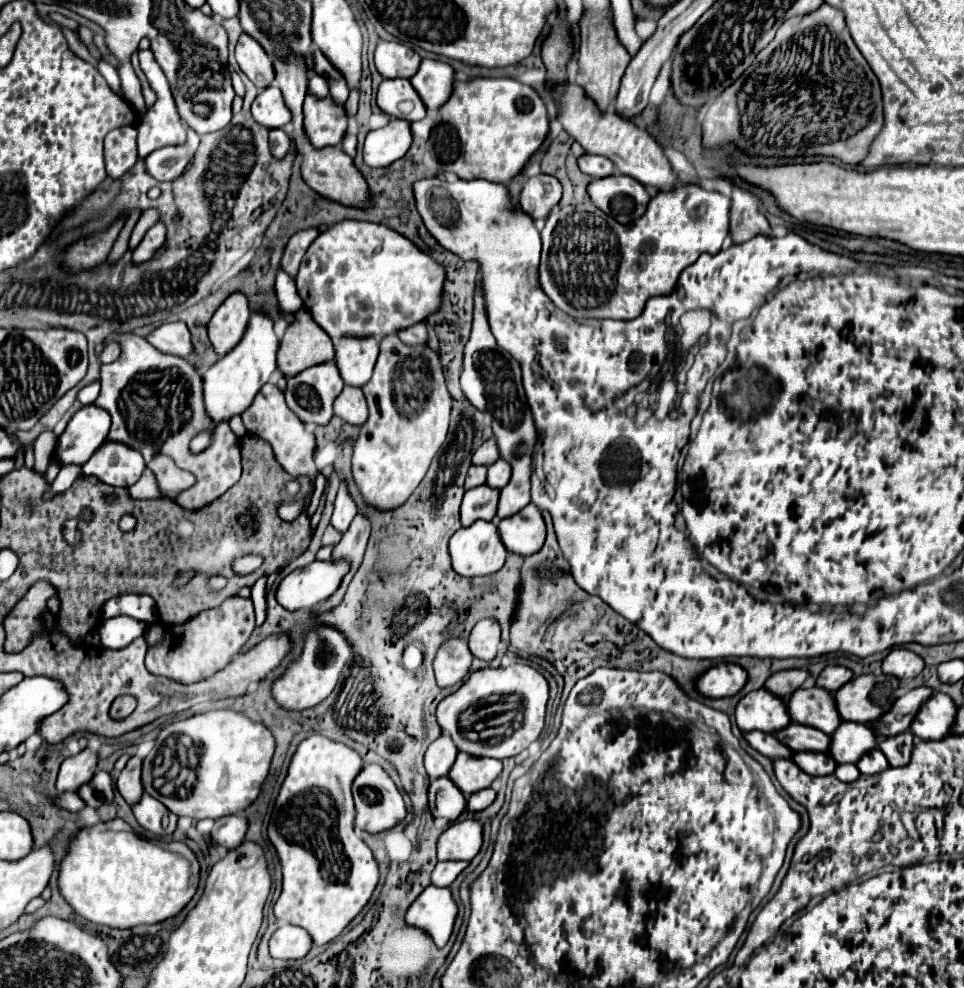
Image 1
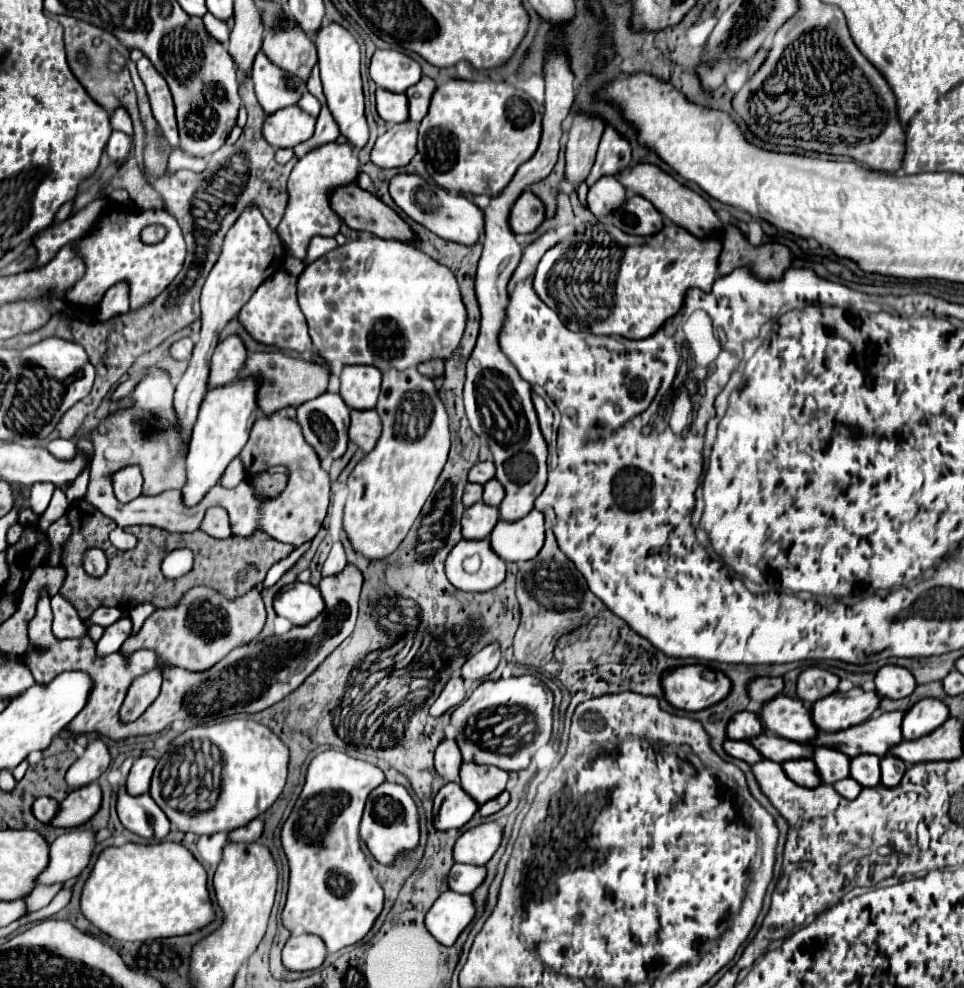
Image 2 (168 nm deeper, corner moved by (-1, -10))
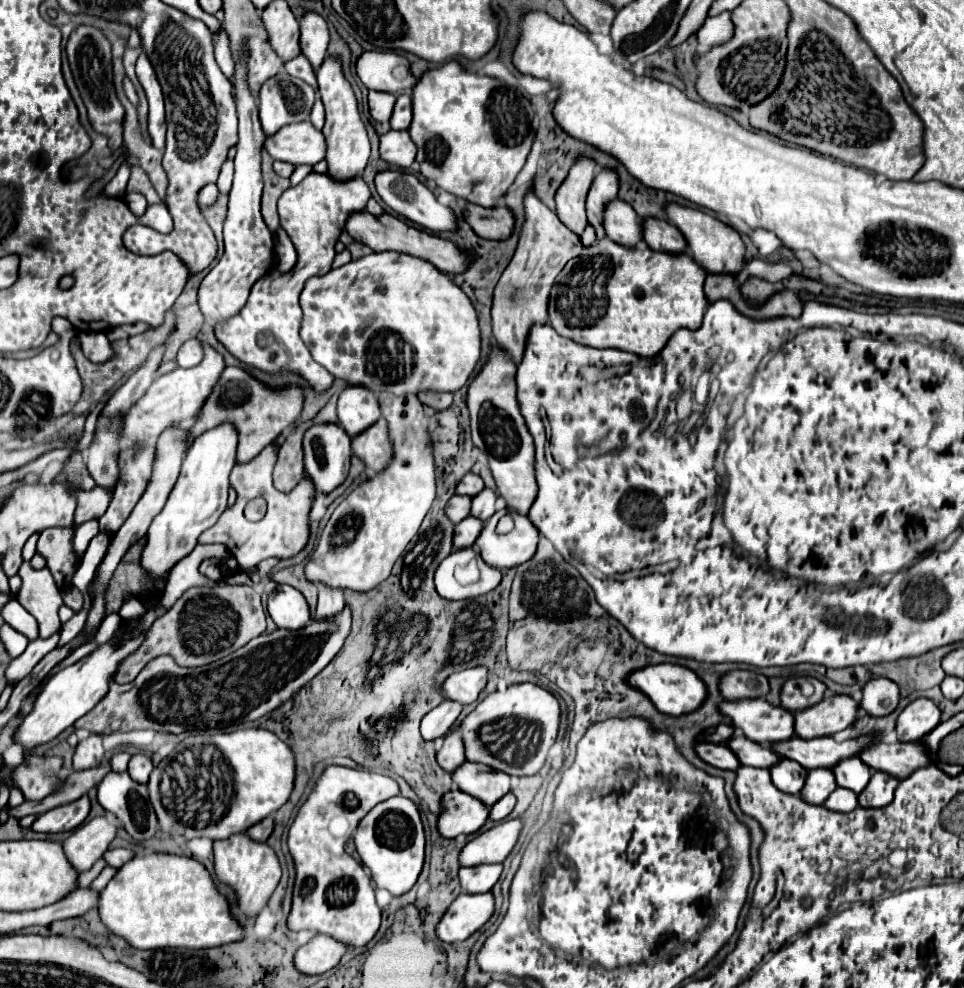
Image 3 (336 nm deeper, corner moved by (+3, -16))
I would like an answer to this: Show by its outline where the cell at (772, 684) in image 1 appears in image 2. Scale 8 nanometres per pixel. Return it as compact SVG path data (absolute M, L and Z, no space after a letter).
M752 678L752 682L748 682L748 696L754 704L764 704L768 700L772 700L774 696L778 696L784 688L784 680L782 678Z

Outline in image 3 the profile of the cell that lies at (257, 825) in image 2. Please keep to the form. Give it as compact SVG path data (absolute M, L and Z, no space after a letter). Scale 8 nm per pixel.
M268 816L268 818L260 820L258 824L254 824L252 828L248 828L246 834L256 842L266 842L268 836L272 834L272 828L274 828L274 820L272 820L272 816Z

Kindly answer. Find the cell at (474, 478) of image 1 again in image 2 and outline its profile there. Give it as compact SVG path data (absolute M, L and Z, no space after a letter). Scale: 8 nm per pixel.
M466 484L466 488L464 488L464 496L462 496L464 506L468 508L468 506L480 502L480 500L482 500L482 486L480 486L480 484Z

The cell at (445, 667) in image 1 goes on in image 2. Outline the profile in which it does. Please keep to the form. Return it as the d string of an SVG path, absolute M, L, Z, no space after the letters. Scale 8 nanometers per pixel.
M454 676L448 680L448 684L444 686L442 694L438 696L438 700L432 704L430 708L430 716L438 718L444 712L448 712L450 708L458 706L462 700L466 698L466 690L464 690L464 680L460 676Z

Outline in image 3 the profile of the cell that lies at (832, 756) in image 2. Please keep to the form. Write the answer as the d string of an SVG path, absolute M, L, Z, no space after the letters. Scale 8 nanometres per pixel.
M816 768L808 772L808 780L804 784L804 792L800 796L810 804L824 804L830 792L836 788L836 778L830 768Z

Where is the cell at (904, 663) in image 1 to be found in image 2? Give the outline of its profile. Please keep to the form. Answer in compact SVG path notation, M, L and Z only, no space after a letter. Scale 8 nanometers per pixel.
M890 664L882 666L876 672L874 684L876 684L876 694L882 698L890 698L890 700L906 698L916 688L916 680L912 678L912 674L906 668L890 666Z

